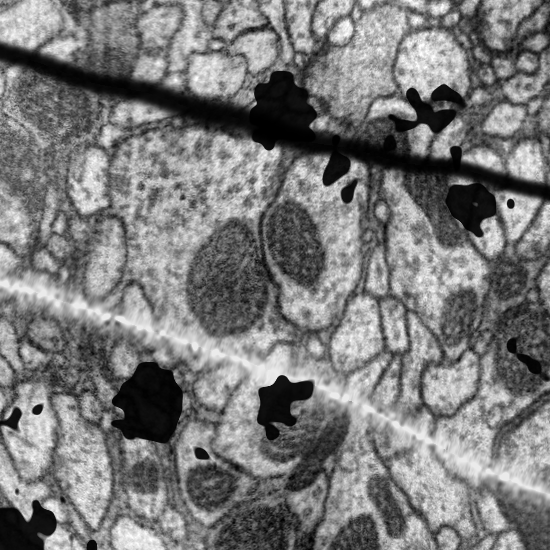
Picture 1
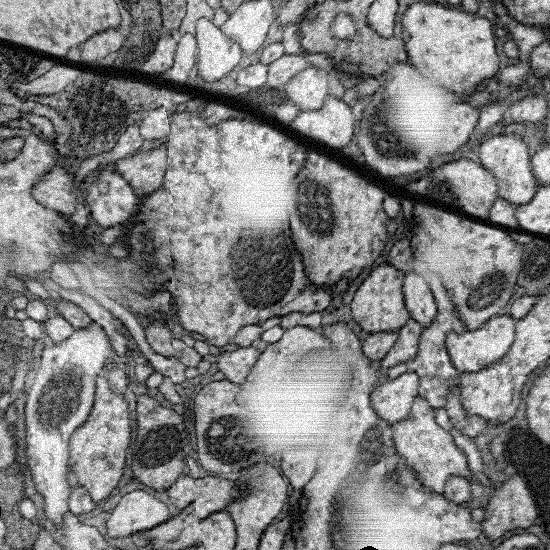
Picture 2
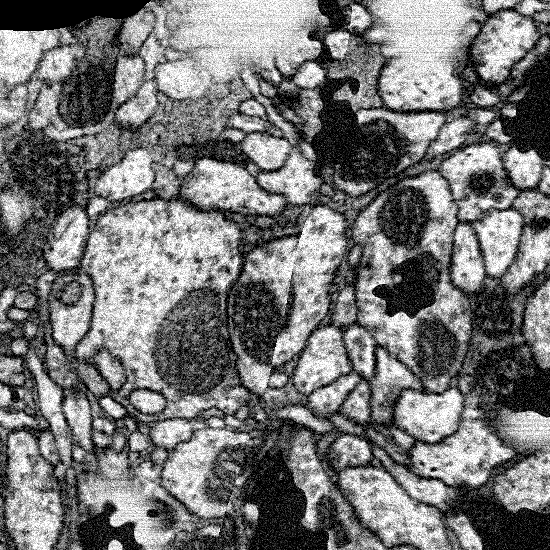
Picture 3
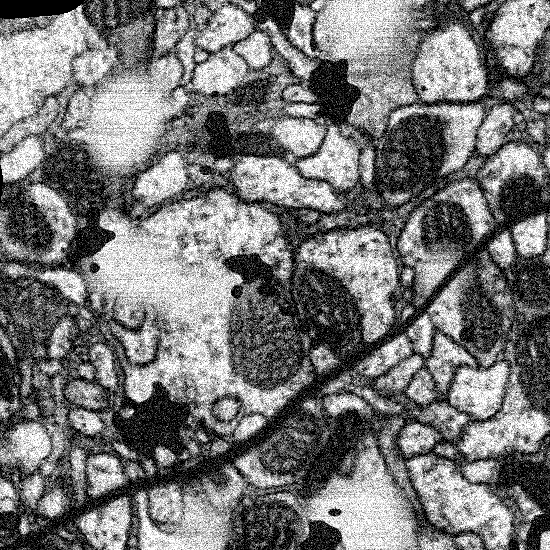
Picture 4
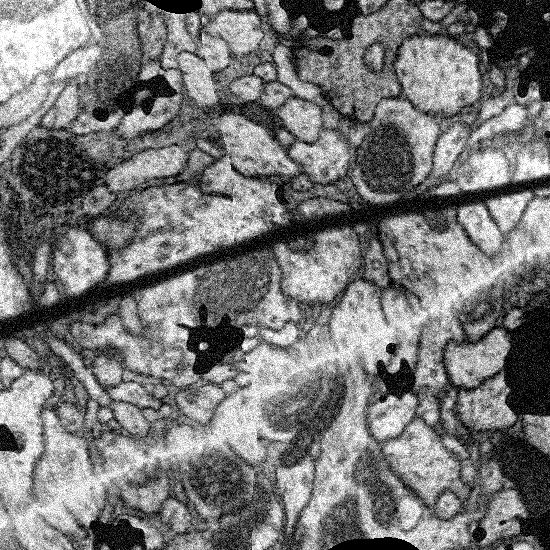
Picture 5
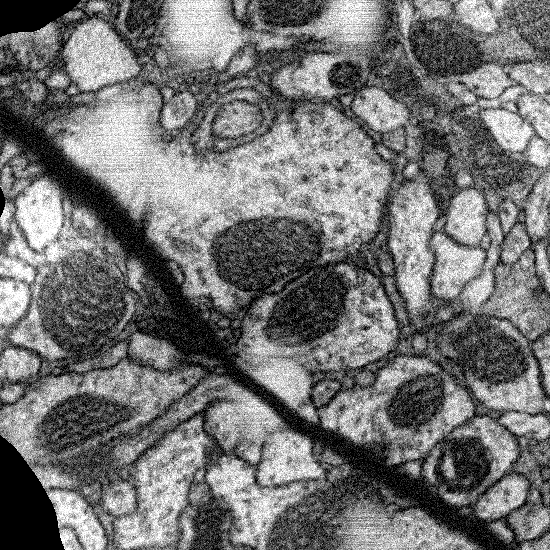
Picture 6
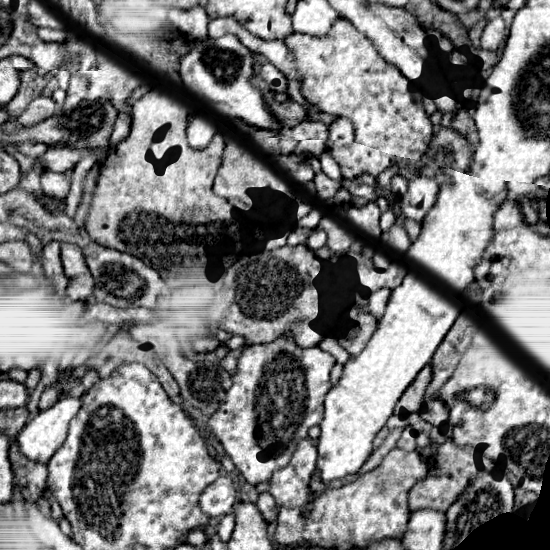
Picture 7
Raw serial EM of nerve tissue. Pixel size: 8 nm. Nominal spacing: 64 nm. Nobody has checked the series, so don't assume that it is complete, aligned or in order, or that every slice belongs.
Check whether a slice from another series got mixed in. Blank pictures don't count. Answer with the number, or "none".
7

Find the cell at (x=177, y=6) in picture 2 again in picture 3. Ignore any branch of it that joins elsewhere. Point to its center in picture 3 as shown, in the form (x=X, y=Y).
(x=134, y=31)

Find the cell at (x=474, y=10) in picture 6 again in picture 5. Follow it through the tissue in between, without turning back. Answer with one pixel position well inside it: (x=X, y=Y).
(x=83, y=60)

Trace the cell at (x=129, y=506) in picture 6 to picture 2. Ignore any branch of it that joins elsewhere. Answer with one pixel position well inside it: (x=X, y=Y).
(x=458, y=491)

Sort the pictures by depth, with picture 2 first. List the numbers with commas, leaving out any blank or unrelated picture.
2, 5, 1, 3, 4, 6

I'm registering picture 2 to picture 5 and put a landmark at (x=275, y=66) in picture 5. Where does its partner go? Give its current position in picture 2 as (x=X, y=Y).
(x=284, y=41)

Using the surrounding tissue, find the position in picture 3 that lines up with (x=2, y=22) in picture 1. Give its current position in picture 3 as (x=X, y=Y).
(x=3, y=39)

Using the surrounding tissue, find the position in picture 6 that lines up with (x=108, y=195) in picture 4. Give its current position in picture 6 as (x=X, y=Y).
(x=355, y=61)

